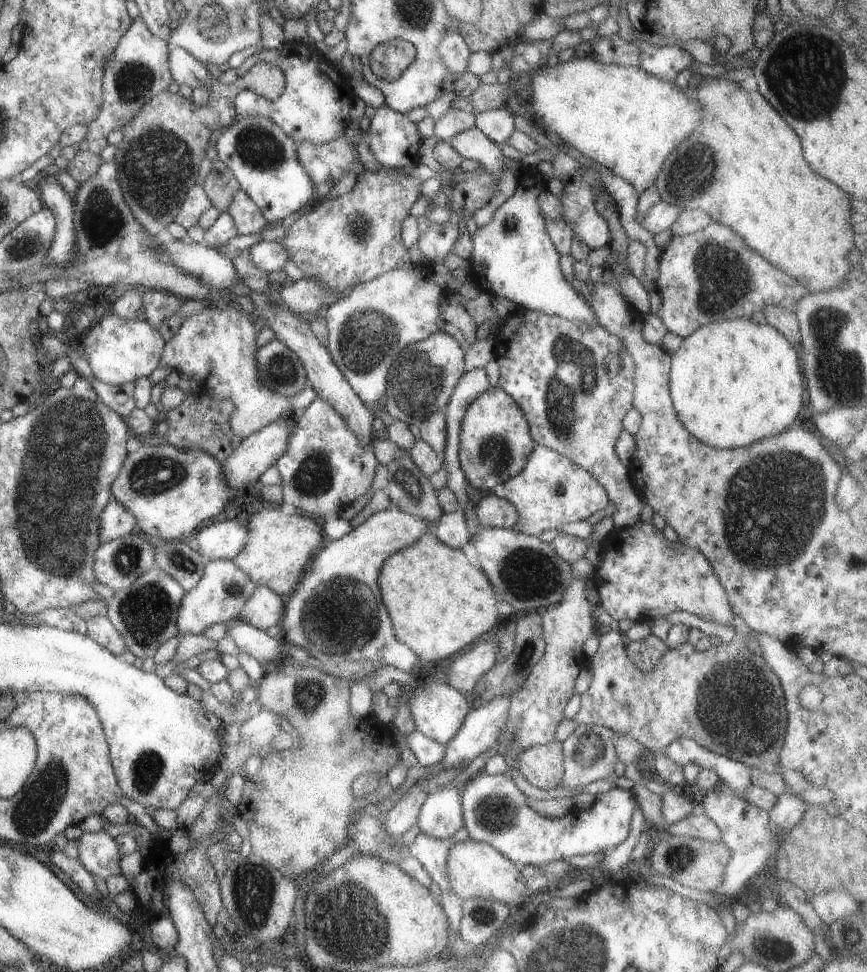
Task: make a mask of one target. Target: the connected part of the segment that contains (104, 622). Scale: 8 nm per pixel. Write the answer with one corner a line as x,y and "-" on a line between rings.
99,614
88,618
83,633
112,655
119,656
126,650
120,634
105,615

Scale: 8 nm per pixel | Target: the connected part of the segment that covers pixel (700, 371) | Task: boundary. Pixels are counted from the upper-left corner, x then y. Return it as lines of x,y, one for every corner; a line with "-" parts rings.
749,318
725,319
710,322
707,325
700,326
686,337
683,337
680,345
670,356
667,384
675,416
683,425
683,428
685,428
692,437
695,437
697,441
716,449
735,449
737,447
746,447
753,441
774,437
775,435
782,433
785,429
791,428
798,422
797,414
799,414
801,404
803,404
803,397
801,395
803,394
803,390
805,390
803,379
803,376
801,376
801,367
799,366
799,354
797,354
797,348
791,346
787,342
787,339
774,328
771,328
767,324
755,324
751,322

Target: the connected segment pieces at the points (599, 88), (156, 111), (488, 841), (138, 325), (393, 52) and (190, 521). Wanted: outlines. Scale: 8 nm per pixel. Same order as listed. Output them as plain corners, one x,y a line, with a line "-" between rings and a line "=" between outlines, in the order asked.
590,55
572,57
566,62
558,61
552,67
543,65
534,74
530,77
533,118
539,120
544,130
557,134
564,143
574,146
583,156
608,168
609,172
624,181
629,181
638,194
652,184
665,157
695,126
698,102
692,93
681,93
673,83
651,76
639,66
608,65
=
259,61
230,85
214,79
207,90
206,103
198,108
190,99
181,97
179,92
162,90
143,104
139,112
120,128
122,139
114,146
113,158
118,164
118,181
133,218
149,235
155,235
174,222
185,193
195,185
209,138
235,121
234,96
247,89
267,100
273,100
284,89
283,73
277,66
=
480,771
474,774
459,790
460,813
466,839
479,845
490,846
501,856
508,858
518,866
539,867
542,864
564,860
571,856
608,852
613,849
625,840
627,832
629,832
631,814
639,807
634,788
623,790
618,787
611,787
607,792
595,796
594,801
586,810
575,808
560,818
541,816
526,805
525,799
525,794
521,793
511,777
507,777
503,773
487,775
487,773
=
112,314
89,327
78,340
77,348
88,362
90,372
97,381
119,386
149,375
158,366
163,345
159,331
140,316
135,319
122,319
=
393,39
375,46
370,52
368,63
376,77
392,81
412,64
414,55
412,44
=
142,441
140,447
128,452
123,459
119,472
110,484
110,498
101,509
96,528
96,540
103,544
114,538
131,534
137,524
141,535
154,541
184,540
189,541
191,532
199,528
201,522
218,514
227,502
226,484
222,479
221,463
210,454
193,449
178,449
163,442
149,446

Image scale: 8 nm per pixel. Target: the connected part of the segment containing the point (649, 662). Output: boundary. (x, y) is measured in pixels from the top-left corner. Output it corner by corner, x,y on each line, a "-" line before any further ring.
651,633
625,646
626,655
630,661
644,673
648,673
657,664
666,649
664,642

